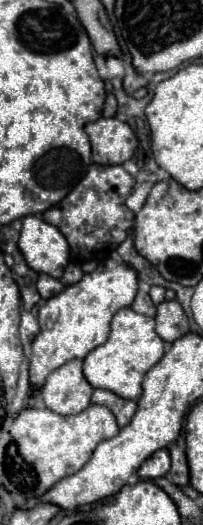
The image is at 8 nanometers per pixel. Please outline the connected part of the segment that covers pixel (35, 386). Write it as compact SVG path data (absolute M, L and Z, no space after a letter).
M108 258L94 272L84 274L84 278L78 284L72 284L60 294L46 300L46 304L38 312L40 332L32 340L30 356L32 396L40 394L44 380L50 372L54 372L56 368L64 366L74 358L84 358L90 350L104 344L110 334L112 316L118 310L128 308L134 302L136 292L138 292L136 270Z

